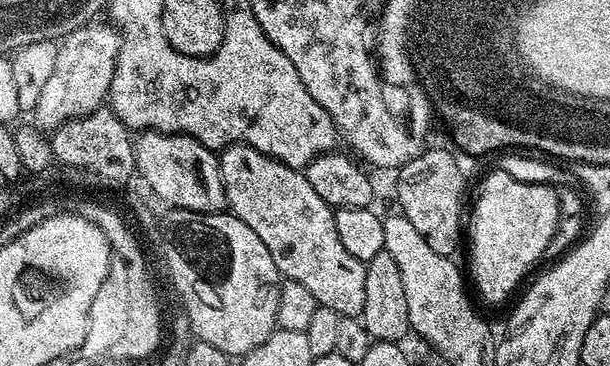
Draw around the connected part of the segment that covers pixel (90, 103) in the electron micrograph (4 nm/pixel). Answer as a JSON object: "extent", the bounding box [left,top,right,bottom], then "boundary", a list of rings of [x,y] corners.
{"extent":[32,25,122,132],"boundary":[[[96,25],[81,26],[61,39],[56,68],[52,68],[52,77],[44,84],[44,92],[40,92],[40,100],[36,100],[32,111],[35,127],[43,126],[46,129],[43,131],[53,132],[73,118],[83,118],[99,109],[107,101],[122,39],[113,25]]]}

